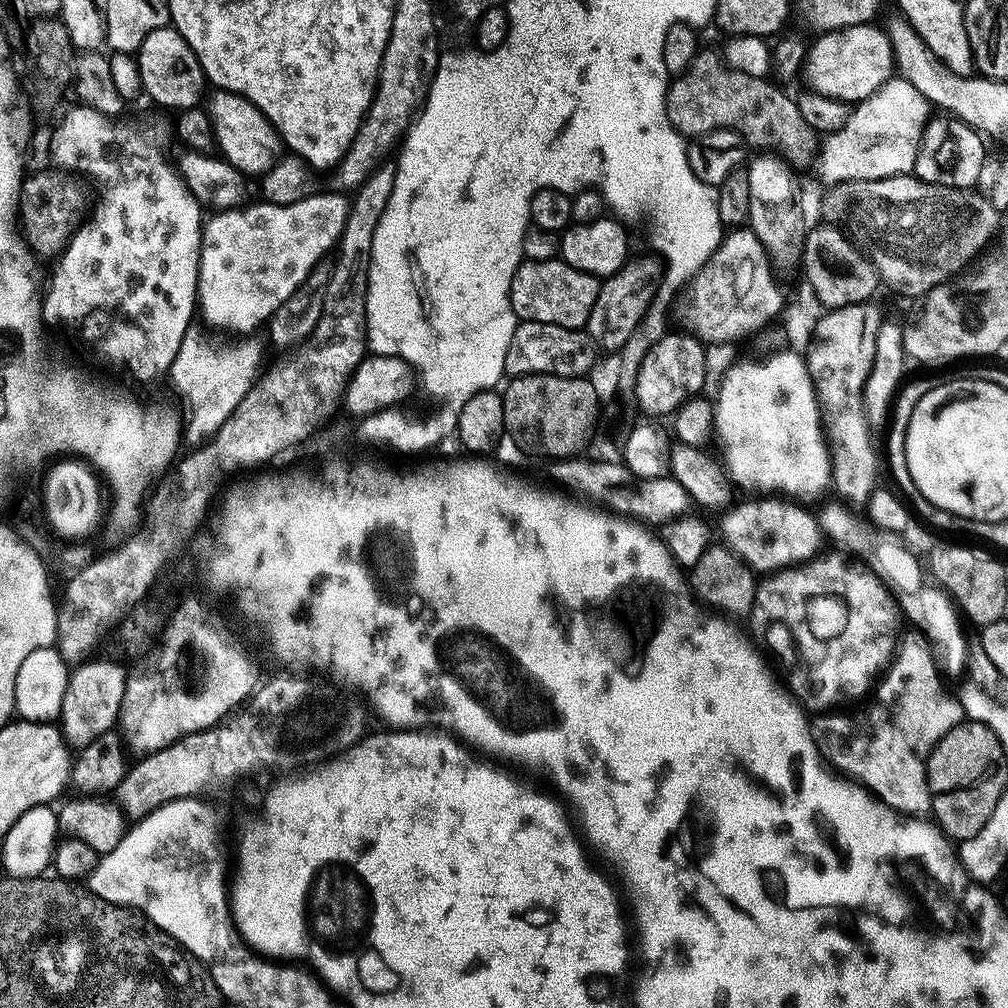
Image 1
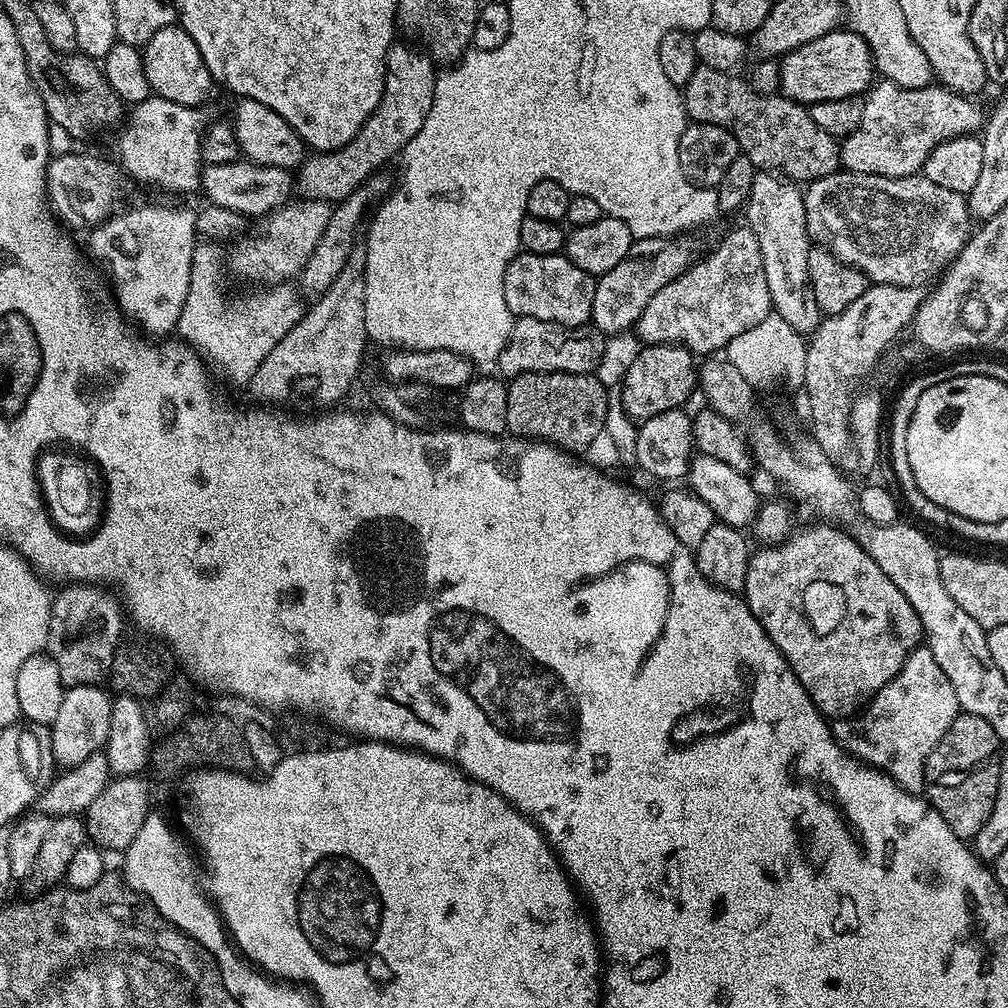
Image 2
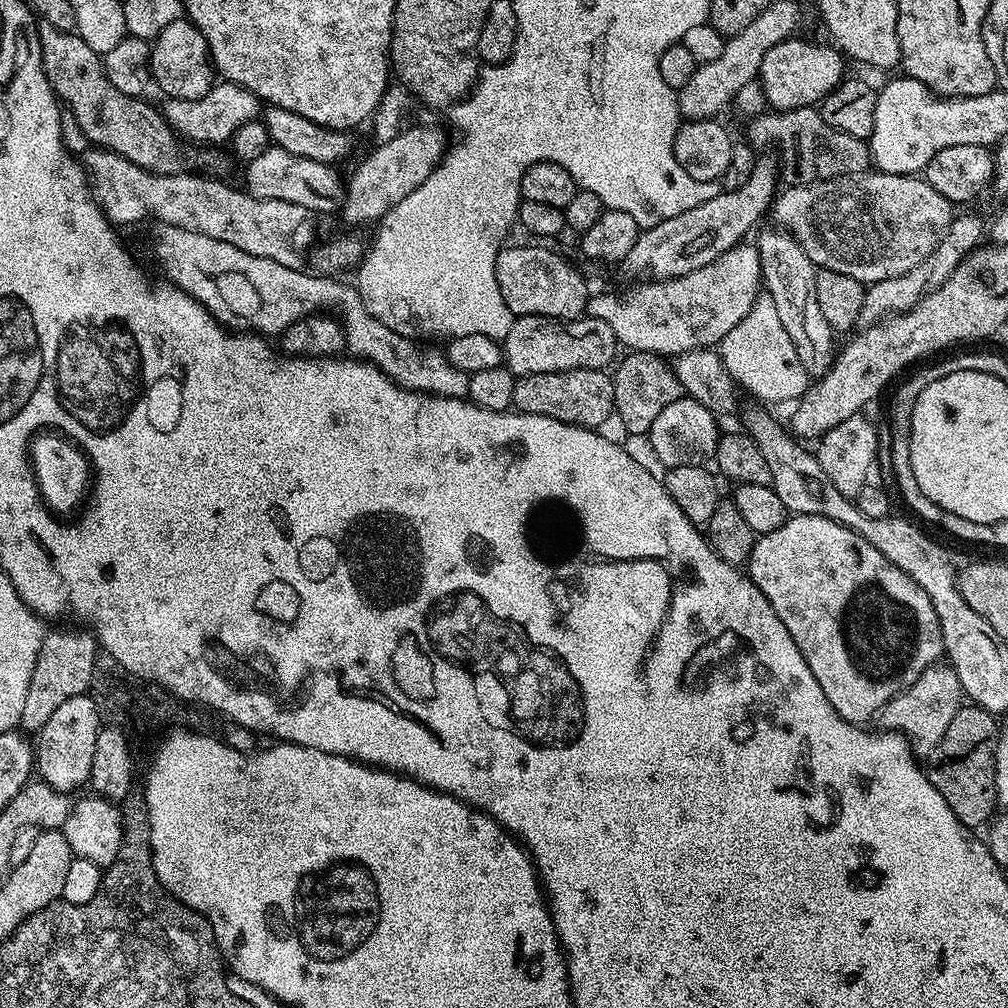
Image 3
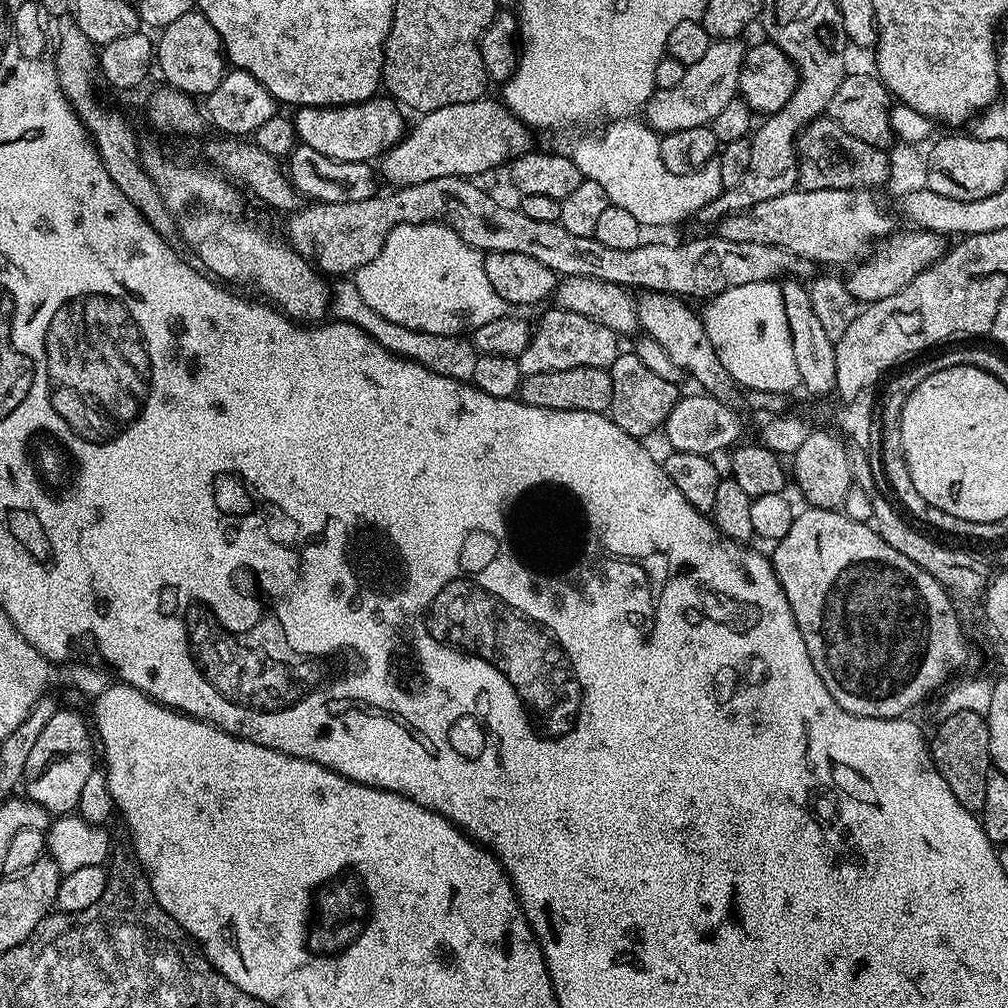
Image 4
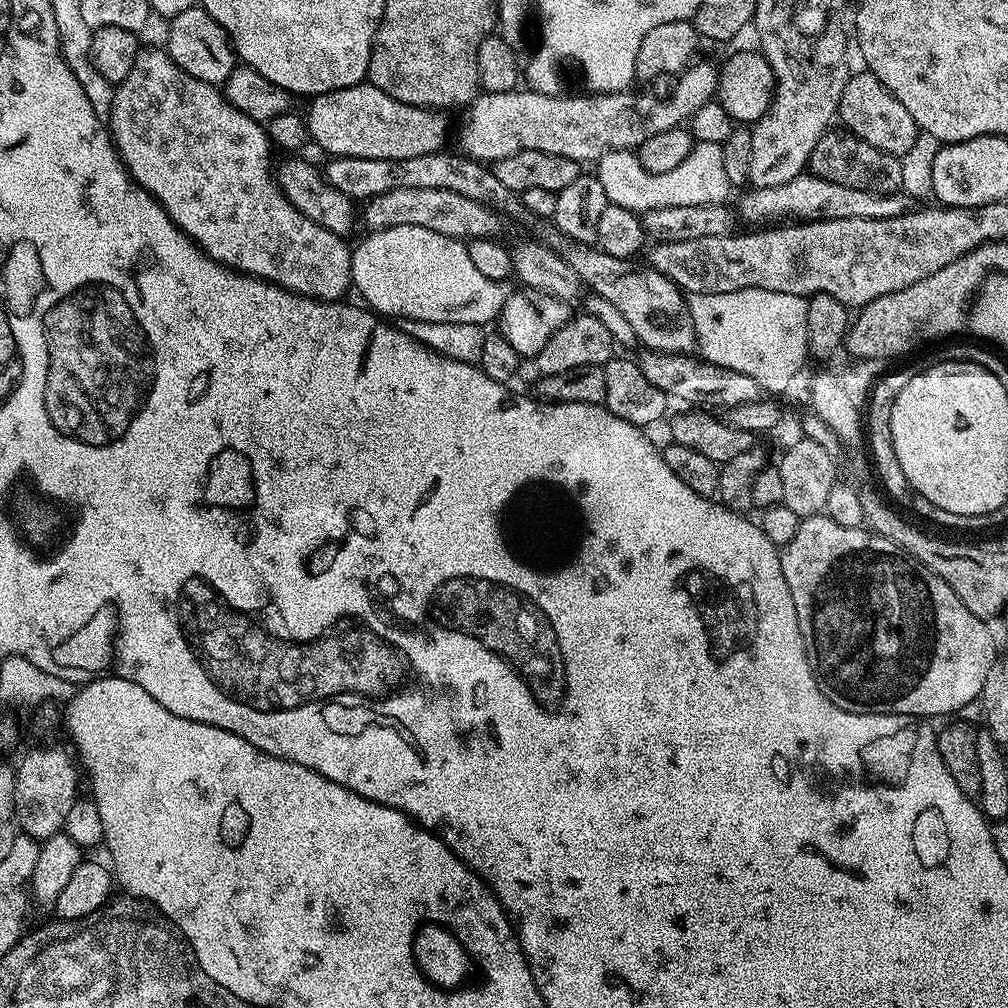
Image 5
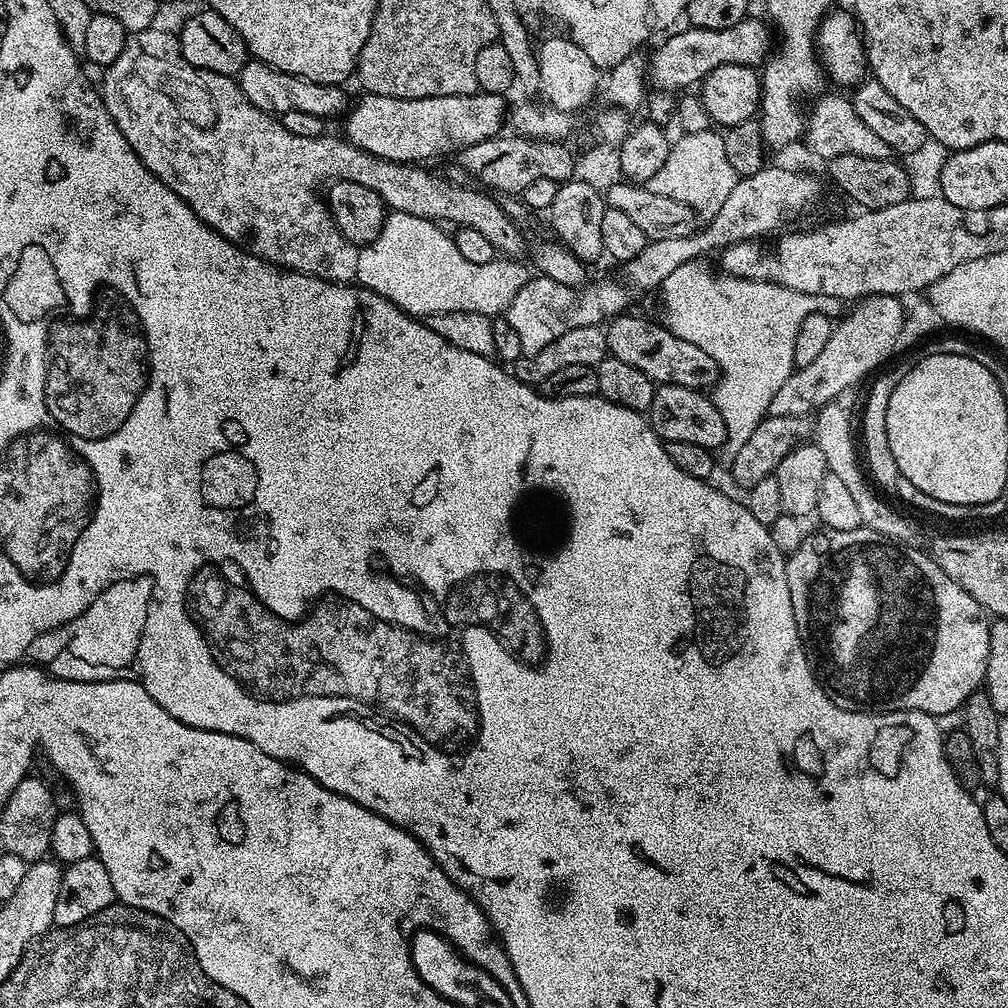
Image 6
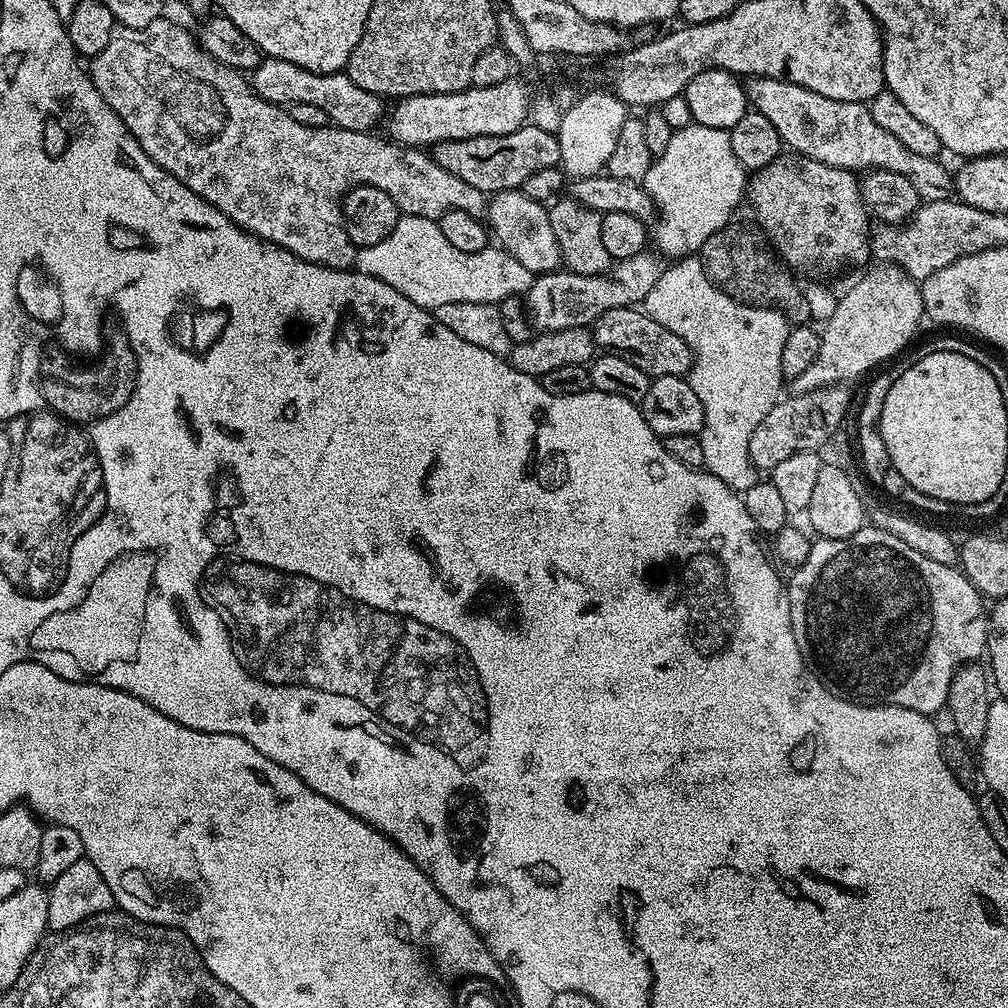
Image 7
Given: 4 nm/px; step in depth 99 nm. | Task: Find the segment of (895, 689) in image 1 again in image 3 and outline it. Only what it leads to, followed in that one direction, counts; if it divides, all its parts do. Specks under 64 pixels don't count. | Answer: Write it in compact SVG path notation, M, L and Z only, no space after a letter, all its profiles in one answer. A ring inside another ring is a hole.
M937 662L922 670L922 674L918 674L918 678L909 688L902 690L893 700L880 707L879 727L889 732L899 732L908 739L908 744L917 757L926 758L932 753L934 746L942 742L942 734L946 734L964 699L962 682L958 682L958 674L951 664Z

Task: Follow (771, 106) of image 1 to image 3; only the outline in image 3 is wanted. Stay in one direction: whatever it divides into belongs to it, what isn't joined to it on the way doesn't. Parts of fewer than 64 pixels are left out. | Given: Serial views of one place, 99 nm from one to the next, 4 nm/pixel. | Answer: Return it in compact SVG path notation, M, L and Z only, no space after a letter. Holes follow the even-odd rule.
M815 107L799 108L789 112L765 110L759 116L751 118L748 126L749 137L747 136L747 139L753 148L757 150L772 150L768 148L776 148L777 153L775 152L775 155L778 157L778 172L785 185L815 184L817 180L833 180L839 176L849 176L850 174L869 171L870 157L867 143L854 138L850 134L846 134L842 130L838 130L834 126L826 126L826 122L820 117L820 113Z

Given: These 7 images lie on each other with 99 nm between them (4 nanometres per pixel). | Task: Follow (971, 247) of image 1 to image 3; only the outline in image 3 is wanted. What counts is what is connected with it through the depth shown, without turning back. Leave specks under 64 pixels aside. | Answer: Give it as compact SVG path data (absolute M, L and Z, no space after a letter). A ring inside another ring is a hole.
M869 170L839 176L833 180L817 180L815 184L788 186L777 195L771 209L779 227L787 230L806 250L806 258L814 262L817 269L838 270L838 274L850 274L862 285L882 282L882 278L898 278L906 270L914 270L934 246L946 234L954 215L953 201L947 200L934 186L916 174L899 176L879 170Z

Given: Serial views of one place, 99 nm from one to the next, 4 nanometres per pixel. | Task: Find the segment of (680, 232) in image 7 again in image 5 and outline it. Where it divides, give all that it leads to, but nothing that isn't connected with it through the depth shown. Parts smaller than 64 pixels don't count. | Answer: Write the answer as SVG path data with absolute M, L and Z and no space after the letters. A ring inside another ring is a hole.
M714 142L693 143L690 158L668 174L654 174L642 166L635 151L611 152L595 165L594 175L602 182L609 204L633 210L647 210L679 204L722 204L729 198L730 185L722 162L722 147Z

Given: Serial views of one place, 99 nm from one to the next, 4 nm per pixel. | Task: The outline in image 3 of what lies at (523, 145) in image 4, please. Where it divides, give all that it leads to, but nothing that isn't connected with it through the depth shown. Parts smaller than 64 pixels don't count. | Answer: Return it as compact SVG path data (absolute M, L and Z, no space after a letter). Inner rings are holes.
M409 126L398 134L398 138L390 138L390 142L376 144L373 152L357 166L346 180L344 206L342 215L348 224L373 225L387 214L406 194L418 190L426 178L440 165L444 157L446 143L444 132L440 128L415 128Z

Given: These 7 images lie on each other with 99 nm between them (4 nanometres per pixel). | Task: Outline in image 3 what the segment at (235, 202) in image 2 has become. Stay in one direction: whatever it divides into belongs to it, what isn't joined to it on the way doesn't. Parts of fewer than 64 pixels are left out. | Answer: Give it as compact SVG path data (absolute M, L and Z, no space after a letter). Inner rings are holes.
M270 146L266 154L258 154L258 158L247 161L244 172L244 184L248 195L255 200L277 200L278 202L294 202L294 206L306 206L310 210L327 214L343 209L346 180L339 176L333 165L314 162L310 158L298 158L298 154L290 154L290 150Z

